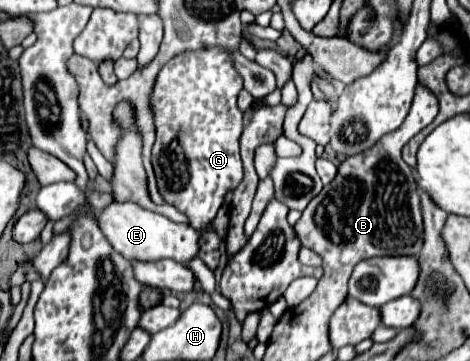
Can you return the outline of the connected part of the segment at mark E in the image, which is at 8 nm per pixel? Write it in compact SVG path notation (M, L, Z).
M117 201L99 211L99 227L113 245L113 249L123 257L127 257L129 261L173 259L179 263L189 263L199 255L199 239L203 237L203 231L199 229L195 231L191 229L191 225L175 223L165 215L147 211L135 203L117 203Z

